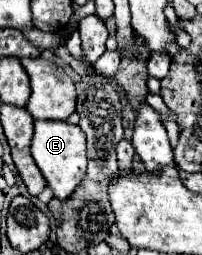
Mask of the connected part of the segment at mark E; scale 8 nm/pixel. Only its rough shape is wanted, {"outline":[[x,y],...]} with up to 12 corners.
{"outline":[[34,121],[32,157],[58,199],[86,171],[78,125]]}

